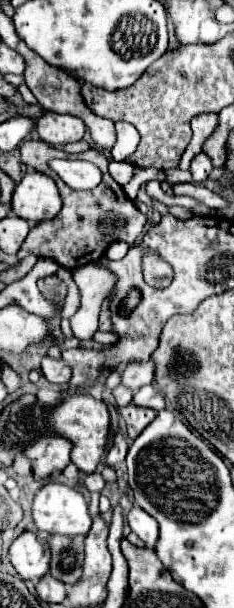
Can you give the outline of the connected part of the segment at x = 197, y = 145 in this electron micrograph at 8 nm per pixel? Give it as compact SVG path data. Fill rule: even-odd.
M217 114L195 116L195 118L191 120L193 138L191 138L191 142L189 142L189 146L187 146L187 150L185 150L183 158L181 158L181 162L179 162L179 168L181 168L181 170L189 170L191 160L201 152L203 142L211 136L211 132L215 130L215 126L217 126Z

